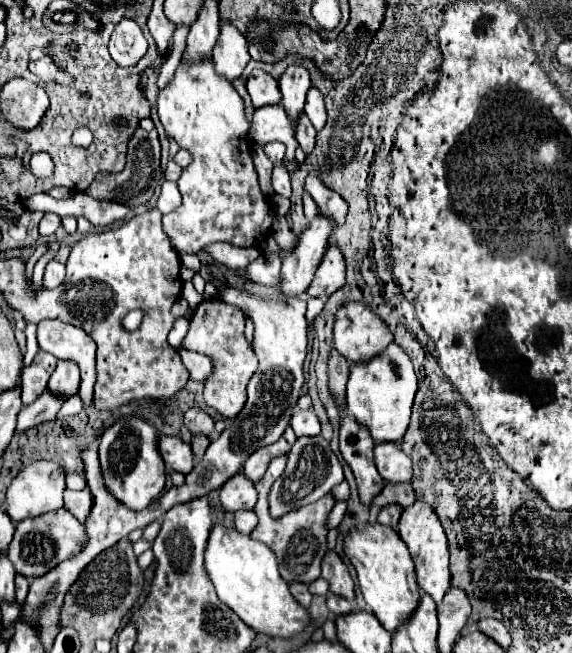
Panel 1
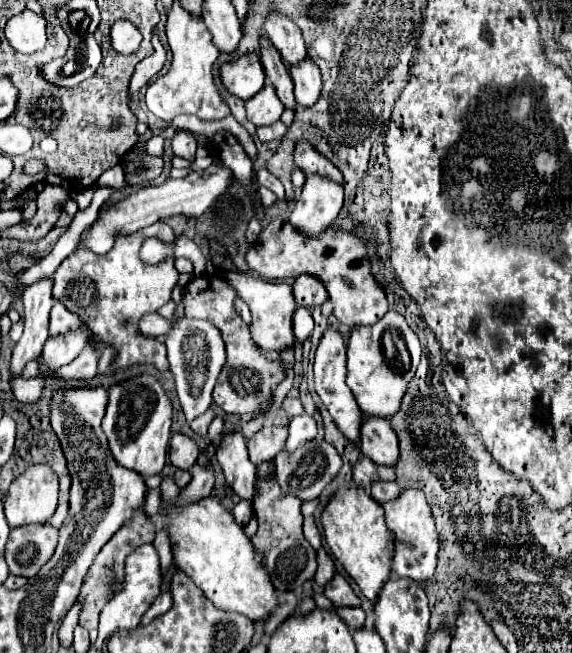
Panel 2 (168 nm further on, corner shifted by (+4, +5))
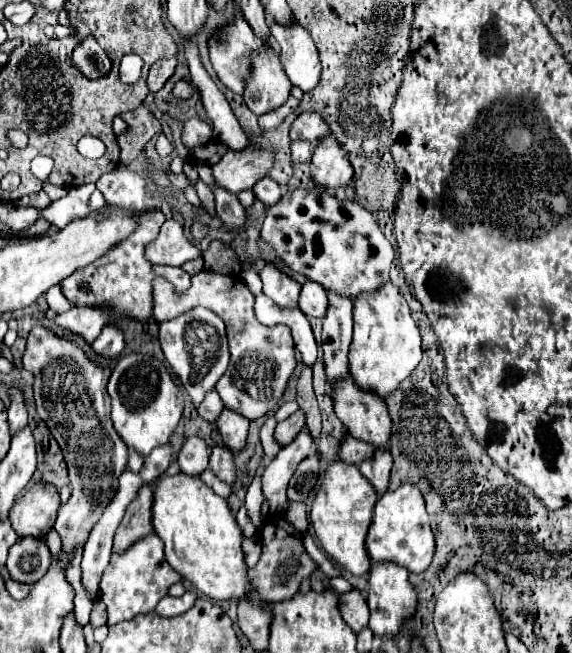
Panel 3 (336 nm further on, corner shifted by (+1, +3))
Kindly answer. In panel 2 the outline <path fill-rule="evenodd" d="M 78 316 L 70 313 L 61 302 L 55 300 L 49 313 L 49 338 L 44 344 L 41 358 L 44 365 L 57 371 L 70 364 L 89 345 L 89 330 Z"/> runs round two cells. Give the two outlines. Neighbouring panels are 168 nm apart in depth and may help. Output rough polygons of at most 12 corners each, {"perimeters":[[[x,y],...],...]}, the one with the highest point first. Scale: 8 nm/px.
{"perimeters":[[[55,300],[49,338],[79,331],[84,324]],[[89,330],[48,338],[41,355],[57,371],[89,345]]]}

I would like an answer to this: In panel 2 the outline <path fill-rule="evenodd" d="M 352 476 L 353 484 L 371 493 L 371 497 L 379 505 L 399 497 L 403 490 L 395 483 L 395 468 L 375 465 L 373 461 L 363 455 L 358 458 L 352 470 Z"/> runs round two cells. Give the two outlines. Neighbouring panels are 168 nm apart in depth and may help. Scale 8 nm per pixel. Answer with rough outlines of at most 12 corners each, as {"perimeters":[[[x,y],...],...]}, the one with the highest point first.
{"perimeters":[[[361,455],[353,484],[370,490],[374,483],[396,482],[395,468],[375,465]],[[395,482],[374,483],[368,492],[379,505],[399,497]]]}

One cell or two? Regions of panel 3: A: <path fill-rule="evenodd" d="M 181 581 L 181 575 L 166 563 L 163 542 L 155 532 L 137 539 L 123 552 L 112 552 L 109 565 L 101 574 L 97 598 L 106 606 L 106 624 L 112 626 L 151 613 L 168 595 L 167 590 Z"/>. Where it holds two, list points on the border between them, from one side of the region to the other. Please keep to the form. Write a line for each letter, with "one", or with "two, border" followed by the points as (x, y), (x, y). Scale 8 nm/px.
A: one

